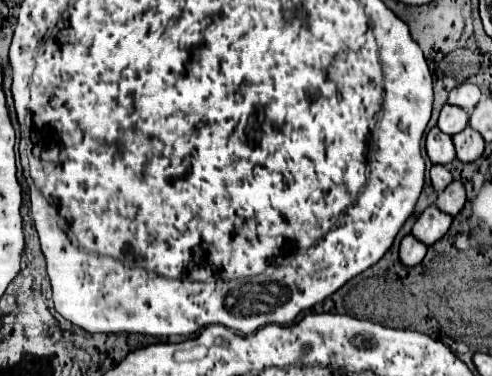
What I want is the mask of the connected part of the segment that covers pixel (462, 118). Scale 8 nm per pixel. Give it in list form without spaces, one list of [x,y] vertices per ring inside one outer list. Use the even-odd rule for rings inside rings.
[[[445,104],[443,106],[439,122],[437,122],[441,132],[447,132],[449,136],[461,132],[467,124],[469,124],[469,112],[465,108],[453,106],[453,104]]]

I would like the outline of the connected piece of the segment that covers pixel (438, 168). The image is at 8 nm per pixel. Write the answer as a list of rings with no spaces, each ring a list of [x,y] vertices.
[[[433,164],[433,168],[431,168],[431,182],[433,182],[433,188],[437,192],[441,192],[447,184],[451,184],[451,180],[453,180],[453,176],[451,176],[451,170],[447,166]]]

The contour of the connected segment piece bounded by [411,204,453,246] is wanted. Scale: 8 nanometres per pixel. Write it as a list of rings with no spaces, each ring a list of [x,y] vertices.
[[[431,204],[417,218],[411,234],[415,234],[419,240],[423,240],[427,246],[431,246],[433,242],[437,242],[449,230],[451,222],[453,222],[451,214],[443,212],[437,204]]]

